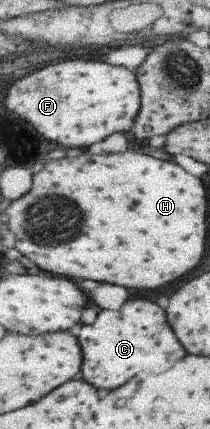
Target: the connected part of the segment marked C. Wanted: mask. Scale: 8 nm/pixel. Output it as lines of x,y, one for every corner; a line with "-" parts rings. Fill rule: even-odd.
144,297
130,299
120,311
102,311
98,315
98,321
94,321
92,325
83,324
78,337
84,351
84,369
82,369
84,379
88,383
96,385
98,389
104,387
108,391
128,383
144,367
160,369
168,363
178,363
186,355
186,349
182,347
182,343
178,341
178,337
174,335
170,323
168,323
166,311
158,303
154,303
150,299
144,299

